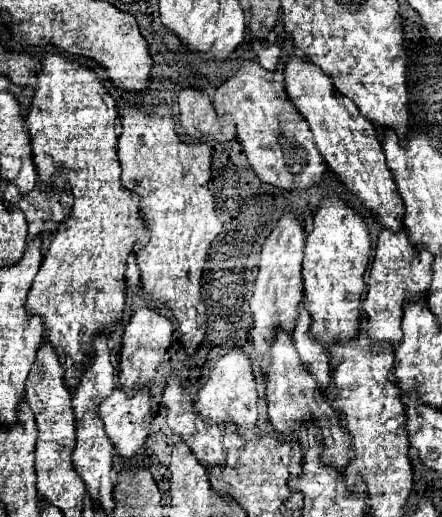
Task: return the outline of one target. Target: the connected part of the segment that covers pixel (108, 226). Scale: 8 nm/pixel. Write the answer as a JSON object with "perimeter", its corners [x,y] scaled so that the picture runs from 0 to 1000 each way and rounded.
{"perimeter":[[[106,101],[97,108],[97,120],[93,120],[93,135],[84,139],[84,166],[79,166],[79,182],[70,190],[70,205],[66,205],[66,217],[57,221],[57,248],[70,263],[70,290],[75,290],[75,313],[84,321],[84,333],[88,333],[88,348],[97,356],[115,356],[115,340],[120,333],[129,333],[129,325],[143,329],[143,344],[147,352],[156,356],[161,371],[165,371],[165,402],[161,402],[161,414],[133,433],[133,445],[120,453],[120,464],[115,464],[115,476],[93,507],[93,518],[70,549],[70,561],[66,561],[66,573],[61,573],[61,600],[70,607],[88,607],[97,615],[97,627],[102,627],[102,646],[106,646],[106,658],[124,669],[124,681],[133,689],[133,700],[147,716],[147,731],[152,731],[152,743],[156,750],[170,750],[174,747],[174,727],[183,727],[183,720],[192,716],[192,704],[197,704],[197,692],[201,692],[201,681],[210,677],[206,662],[210,662],[210,650],[219,642],[229,642],[229,634],[251,634],[256,623],[269,623],[274,611],[278,611],[278,600],[283,600],[283,511],[287,511],[287,495],[301,480],[324,480],[337,466],[337,447],[333,433],[328,433],[328,422],[319,422],[319,402],[314,402],[314,387],[319,379],[310,379],[310,371],[296,371],[287,368],[278,356],[274,356],[274,313],[265,306],[265,228],[269,228],[269,217],[265,217],[265,201],[260,201],[260,190],[242,178],[238,170],[238,159],[219,151],[219,143],[197,132],[192,124],[174,120],[174,116],[156,116],[147,112],[143,104],[133,101]]]}

